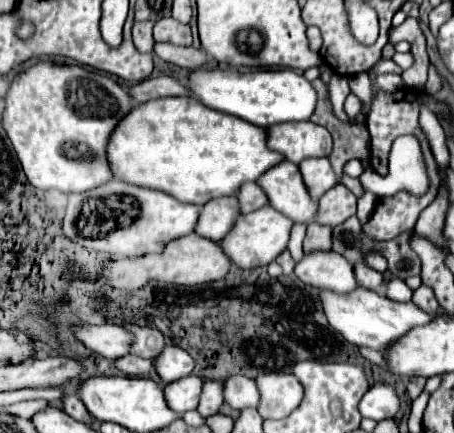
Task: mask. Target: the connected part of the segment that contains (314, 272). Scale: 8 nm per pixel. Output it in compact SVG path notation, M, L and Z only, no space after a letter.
M305 252L303 258L295 264L295 276L315 288L333 290L339 294L351 292L357 288L353 274L353 264L349 264L337 252Z

